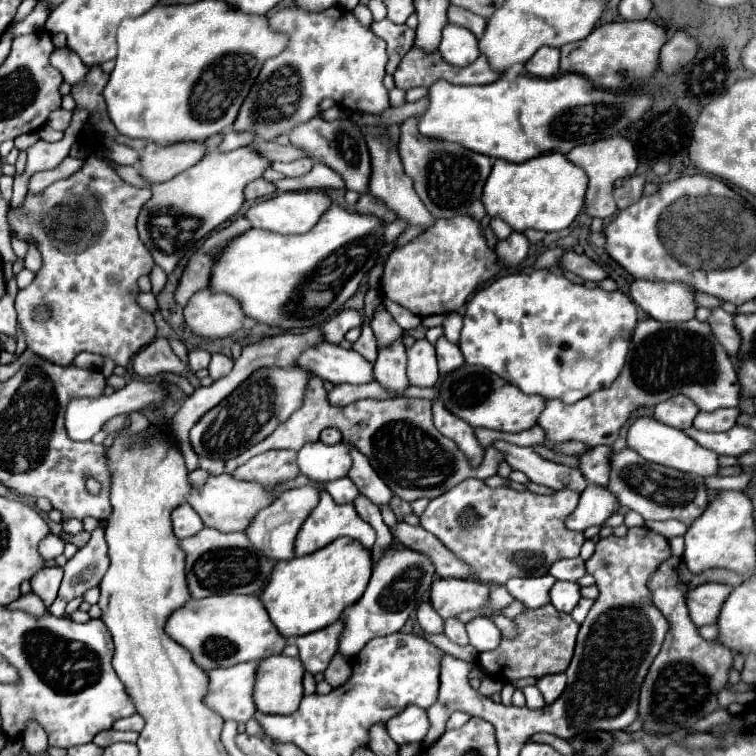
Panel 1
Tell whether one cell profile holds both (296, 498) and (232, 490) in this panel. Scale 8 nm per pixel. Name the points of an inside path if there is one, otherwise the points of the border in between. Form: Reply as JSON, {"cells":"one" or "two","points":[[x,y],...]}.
{"cells":"two","points":[[244,532],[249,527],[250,521],[256,516],[256,513],[271,505],[285,490],[315,486]]}

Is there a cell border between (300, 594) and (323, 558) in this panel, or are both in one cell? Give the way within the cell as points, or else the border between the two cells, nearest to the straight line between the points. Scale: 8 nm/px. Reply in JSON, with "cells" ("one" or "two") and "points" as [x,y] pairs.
{"cells":"one","points":[[318,578]]}

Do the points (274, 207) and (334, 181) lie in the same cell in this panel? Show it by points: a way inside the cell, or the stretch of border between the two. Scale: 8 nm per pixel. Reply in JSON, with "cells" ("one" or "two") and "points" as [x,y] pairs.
{"cells":"two","points":[[277,192],[298,192],[315,190],[324,191]]}

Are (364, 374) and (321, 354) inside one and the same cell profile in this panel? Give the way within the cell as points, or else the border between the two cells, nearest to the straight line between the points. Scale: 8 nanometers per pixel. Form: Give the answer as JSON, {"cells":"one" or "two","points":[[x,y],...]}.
{"cells":"one","points":[[329,361]]}

